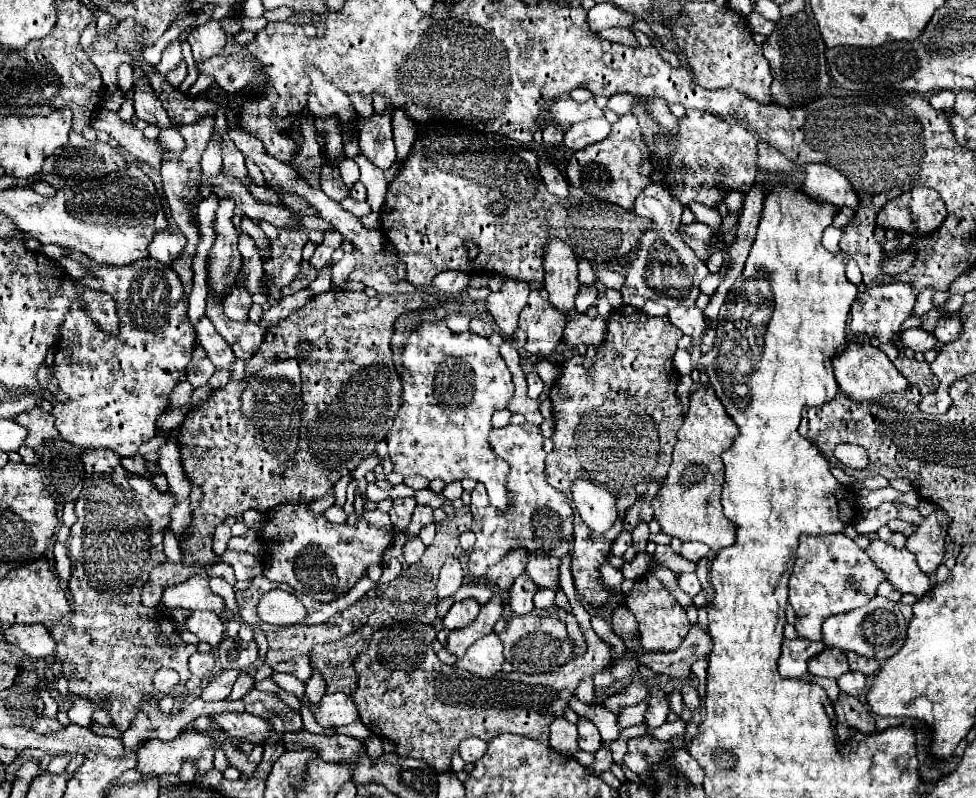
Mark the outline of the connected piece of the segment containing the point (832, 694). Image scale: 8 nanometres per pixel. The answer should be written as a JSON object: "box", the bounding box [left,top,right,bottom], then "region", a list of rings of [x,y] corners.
{"box":[804,674,840,700],"region":[[[806,674],[804,678],[806,678],[808,682],[814,682],[814,684],[824,686],[824,688],[826,688],[826,692],[828,692],[828,698],[830,698],[830,700],[836,700],[836,694],[840,692],[840,688],[838,688],[836,680],[828,680],[828,678],[814,678],[814,676],[810,676],[810,674]]]}

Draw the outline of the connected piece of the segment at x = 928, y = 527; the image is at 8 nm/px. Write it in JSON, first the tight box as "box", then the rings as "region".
{"box":[906,516,944,572],"region":[[[928,516],[924,524],[906,540],[906,550],[914,552],[918,558],[918,566],[924,572],[936,572],[944,558],[944,534],[938,530],[936,516]]]}

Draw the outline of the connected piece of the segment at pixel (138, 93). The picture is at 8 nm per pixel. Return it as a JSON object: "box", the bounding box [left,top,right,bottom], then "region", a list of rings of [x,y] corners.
{"box":[132,76,174,132],"region":[[[142,76],[132,90],[134,90],[134,100],[136,100],[136,104],[134,104],[136,116],[140,120],[144,120],[150,126],[156,126],[160,132],[168,130],[168,128],[174,128],[168,114],[166,114],[166,110],[162,108],[160,100],[152,92],[150,84],[146,82],[146,76]]]}

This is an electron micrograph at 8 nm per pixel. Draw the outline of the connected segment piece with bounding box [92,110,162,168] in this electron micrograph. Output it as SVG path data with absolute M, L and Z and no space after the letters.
M104 110L102 114L98 114L92 120L92 126L96 130L104 130L112 138L116 138L118 144L122 146L122 150L130 152L134 158L144 160L152 168L160 168L160 160L162 160L160 148L156 146L154 140L146 140L144 134L136 128L136 124L132 120L122 120L116 112Z

